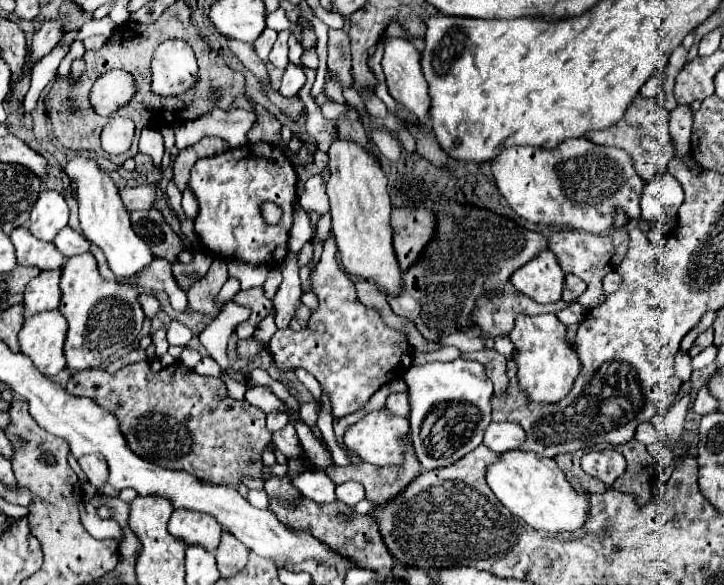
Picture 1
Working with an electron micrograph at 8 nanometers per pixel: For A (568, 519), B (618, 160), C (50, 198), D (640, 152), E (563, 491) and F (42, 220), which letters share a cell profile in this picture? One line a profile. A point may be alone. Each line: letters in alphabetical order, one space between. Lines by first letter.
A E
B
C F
D

